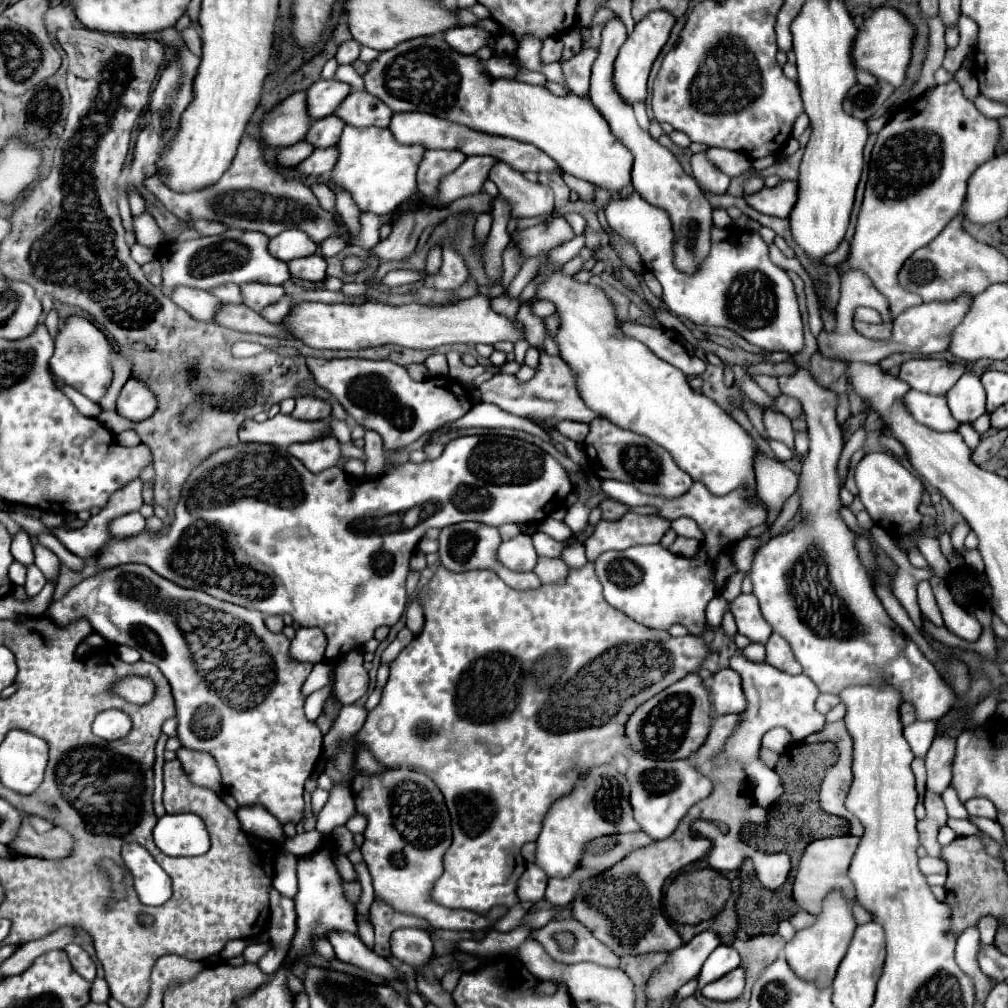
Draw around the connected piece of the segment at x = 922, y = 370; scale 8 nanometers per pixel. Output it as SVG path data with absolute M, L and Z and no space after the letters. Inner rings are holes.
M921 358L921 360L907 360L901 366L899 378L905 380L913 390L945 396L965 372L973 372L973 366Z

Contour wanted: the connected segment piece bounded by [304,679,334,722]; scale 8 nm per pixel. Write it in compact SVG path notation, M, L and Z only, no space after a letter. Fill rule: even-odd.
M332 679L329 684L307 698L304 710L308 720L315 722L322 713L324 701L332 692L333 684L334 680Z

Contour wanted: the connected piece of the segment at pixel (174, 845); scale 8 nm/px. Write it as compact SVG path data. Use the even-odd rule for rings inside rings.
M165 814L153 828L153 840L167 856L197 856L209 850L209 834L197 814Z

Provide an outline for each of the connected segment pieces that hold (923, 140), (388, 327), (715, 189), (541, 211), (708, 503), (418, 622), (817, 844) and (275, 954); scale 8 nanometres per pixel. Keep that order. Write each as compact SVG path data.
M945 82L935 86L929 94L915 100L907 100L893 118L877 134L877 142L871 152L869 180L865 188L863 206L857 218L857 230L851 240L851 254L841 268L861 268L873 280L875 288L887 296L893 318L911 306L919 306L923 300L897 284L897 272L903 262L921 246L927 246L959 212L965 200L967 178L979 164L995 156L995 146L1001 138L1001 126L997 120L985 118L971 100L967 100L957 82Z
M481 294L447 306L423 306L423 304L391 306L371 300L359 306L303 302L283 320L283 324L303 344L311 348L329 348L329 350L361 350L383 344L399 344L405 348L423 350L455 342L515 344L517 340L525 338L523 324L517 318L507 318L503 314L493 312L489 306L489 298Z
M703 152L701 154L693 154L691 170L693 170L693 178L699 182L699 186L707 194L725 194L727 192L729 176L725 176L711 162L707 162Z
M499 162L491 170L489 178L497 184L499 196L511 206L511 216L551 216L553 208L553 192L551 188L529 182L523 178L521 172L507 168L507 164Z
M603 480L601 488L613 500L619 500L631 508L635 506L653 506L657 514L669 521L680 517L689 517L697 522L699 528L705 530L705 542L709 542L709 554L703 546L697 556L683 558L675 556L663 546L631 546L627 550L609 550L603 552L595 560L595 572L603 586L605 600L625 612L635 622L653 628L653 630L669 630L671 624L679 622L689 628L691 634L703 634L705 630L705 606L707 602L719 594L723 584L731 574L735 574L735 566L731 562L731 546L741 540L745 532L753 526L761 526L767 520L767 514L757 506L749 506L745 502L747 492L735 490L727 496L713 496L703 488L703 484L695 482L687 496L679 496L679 500L663 500L661 496L641 494L633 484L619 480Z
M411 600L411 602L409 602L405 618L407 618L407 628L409 628L413 634L419 634L421 628L423 628L423 610L421 610L421 606L419 606L417 600Z
M837 836L837 838L825 838L825 840L813 840L807 844L801 860L799 860L799 870L795 876L793 884L793 900L797 902L799 910L805 910L809 914L819 914L819 904L827 892L841 888L843 894L849 896L849 900L855 900L855 890L851 880L847 878L847 868L849 862L857 850L859 838L855 836Z
M271 888L271 922L269 922L269 938L271 950L259 960L259 968L269 974L279 968L283 962L289 944L295 936L295 906L291 898L281 896Z

